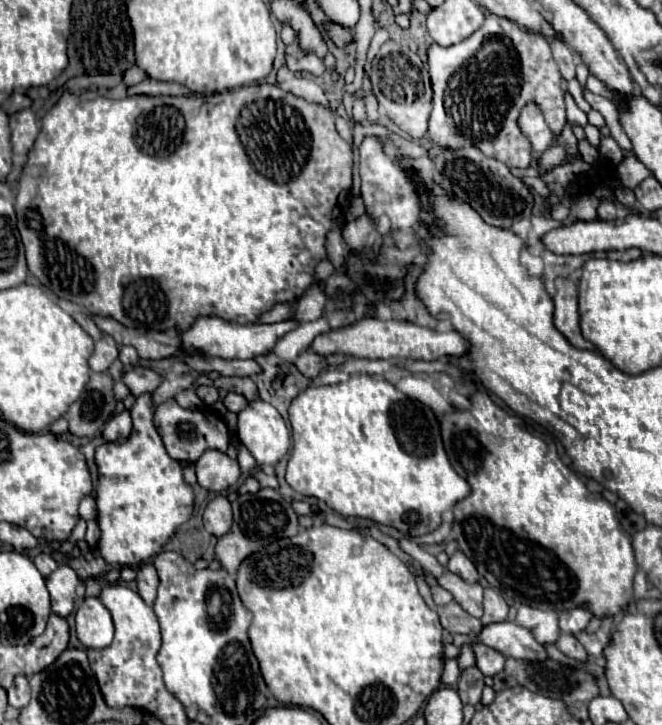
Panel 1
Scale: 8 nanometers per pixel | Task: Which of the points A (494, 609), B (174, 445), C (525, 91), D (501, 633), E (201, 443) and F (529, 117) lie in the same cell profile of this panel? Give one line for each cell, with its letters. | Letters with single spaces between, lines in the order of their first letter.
A
B E
C
D
F

